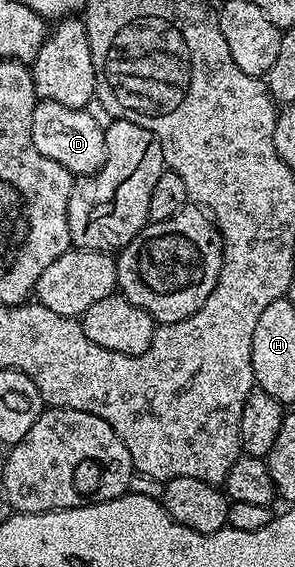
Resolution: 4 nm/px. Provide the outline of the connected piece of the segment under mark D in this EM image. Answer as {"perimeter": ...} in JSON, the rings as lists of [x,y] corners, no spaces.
{"perimeter":[[[39,100],[34,106],[32,131],[36,149],[71,171],[84,176],[97,172],[107,157],[106,134],[102,125],[85,108],[73,108]]]}

